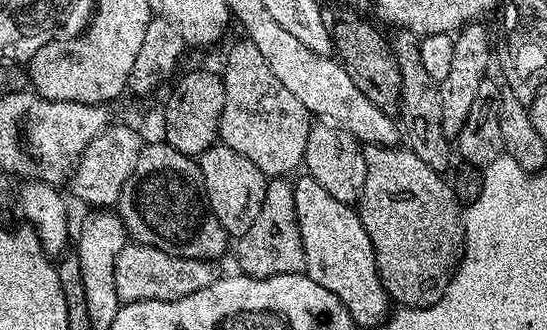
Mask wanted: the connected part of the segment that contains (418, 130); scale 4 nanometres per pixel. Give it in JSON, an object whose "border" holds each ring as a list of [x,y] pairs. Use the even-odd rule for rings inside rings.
{"border":[[[399,29],[395,34],[398,35],[393,35],[392,45],[396,64],[400,68],[400,88],[402,89],[400,126],[404,131],[405,145],[413,154],[420,156],[420,160],[424,160],[424,164],[428,164],[428,168],[439,172],[446,172],[446,169],[449,171],[451,169],[452,142],[446,137],[442,127],[444,112],[440,112],[439,83],[432,80],[432,76],[428,76],[428,71],[424,69],[424,64],[420,61],[419,39],[404,29]]]}

